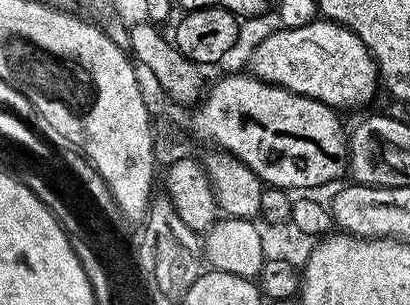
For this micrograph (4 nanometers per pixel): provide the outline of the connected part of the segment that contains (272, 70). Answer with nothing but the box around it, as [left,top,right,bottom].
[250,19,378,107]

